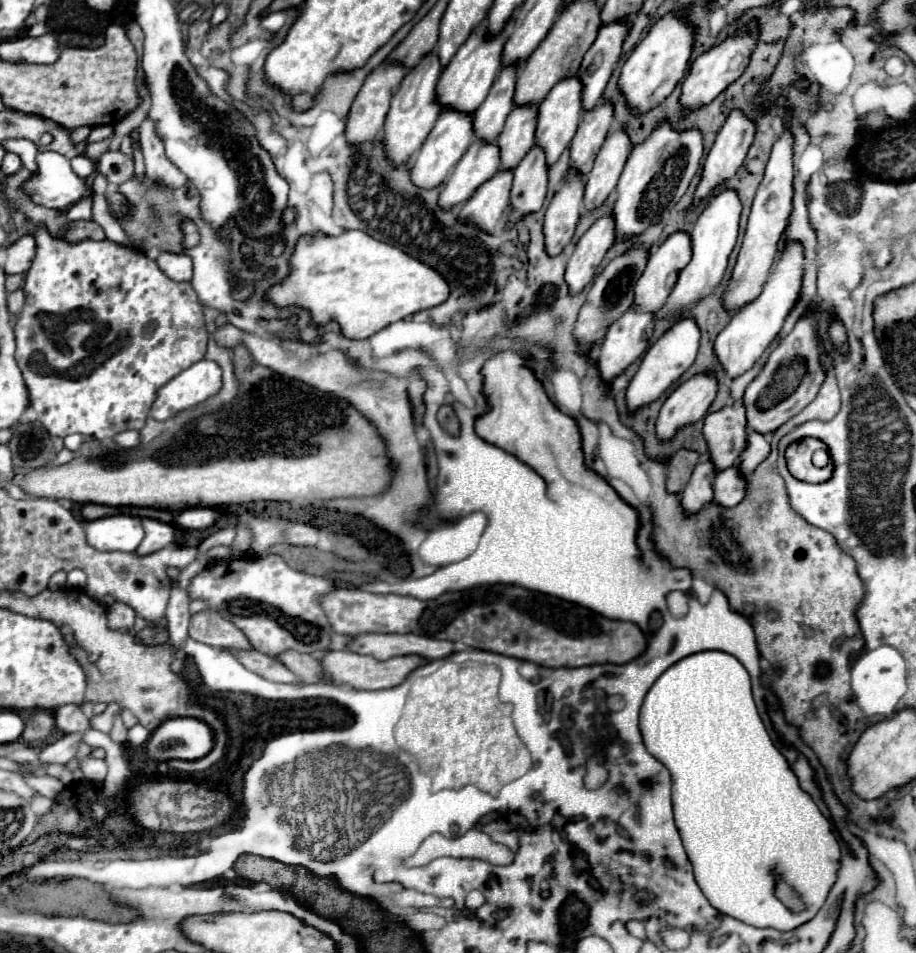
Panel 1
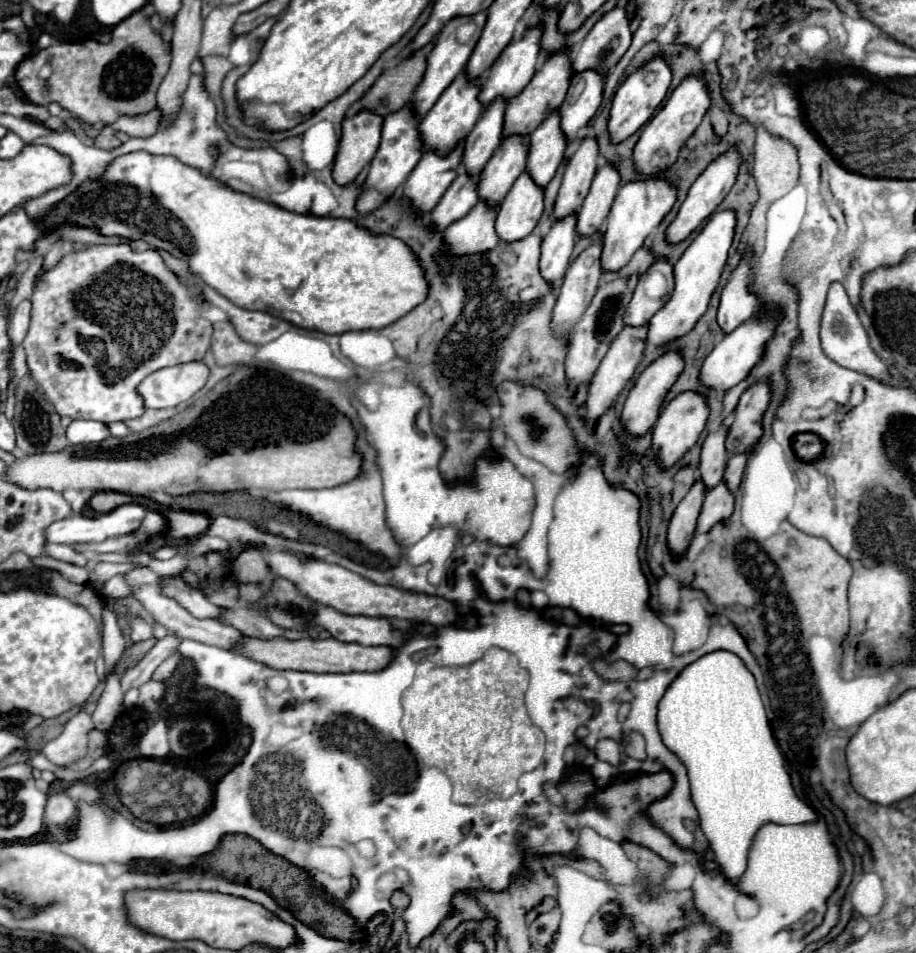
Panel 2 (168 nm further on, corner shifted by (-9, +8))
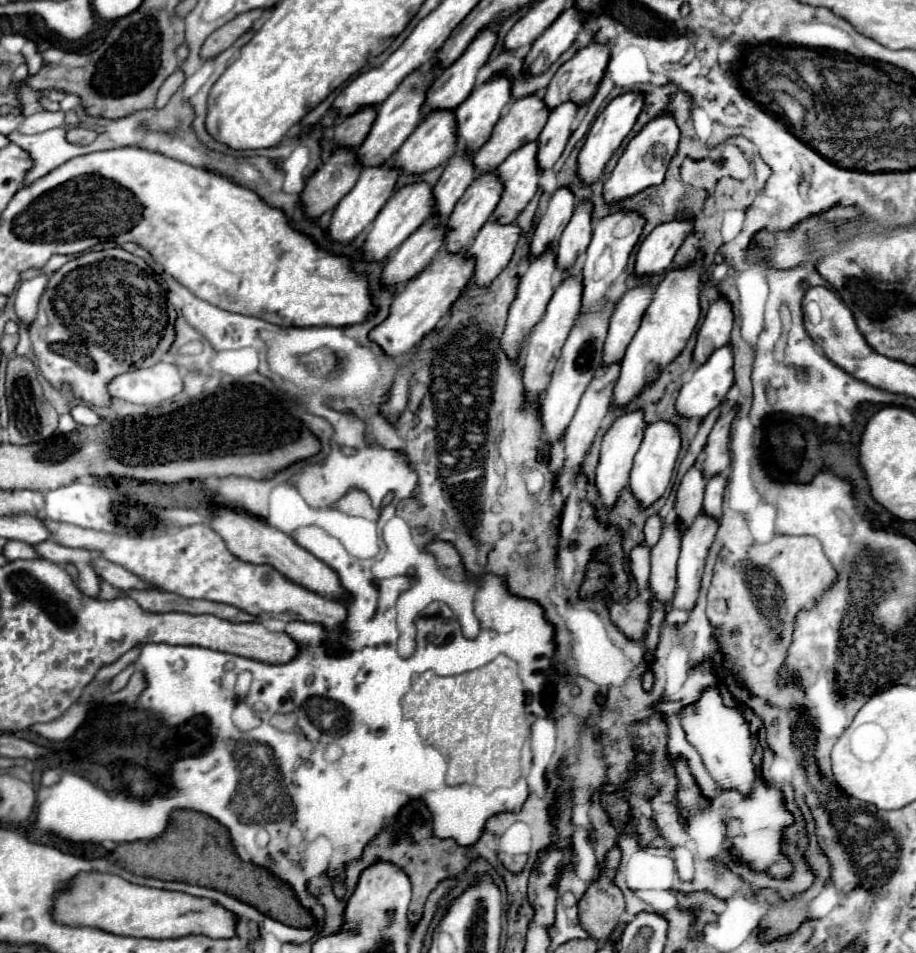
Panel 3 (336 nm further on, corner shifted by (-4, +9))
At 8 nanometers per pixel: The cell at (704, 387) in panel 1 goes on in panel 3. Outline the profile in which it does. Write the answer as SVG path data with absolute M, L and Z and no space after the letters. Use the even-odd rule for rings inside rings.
M657 421L657 423L647 425L641 447L639 447L639 451L635 453L635 459L633 459L631 481L629 481L629 491L633 493L633 497L639 501L639 505L643 509L653 505L669 487L679 449L681 449L681 437L679 437L679 431L677 431L675 425L665 423L665 421Z

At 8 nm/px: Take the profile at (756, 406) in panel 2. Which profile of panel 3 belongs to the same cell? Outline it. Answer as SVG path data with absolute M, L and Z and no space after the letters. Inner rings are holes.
M729 409L727 413L721 413L719 421L715 423L713 431L707 437L707 445L703 449L703 461L699 463L701 473L705 479L727 473L731 465L729 457L729 427L735 417L737 409Z

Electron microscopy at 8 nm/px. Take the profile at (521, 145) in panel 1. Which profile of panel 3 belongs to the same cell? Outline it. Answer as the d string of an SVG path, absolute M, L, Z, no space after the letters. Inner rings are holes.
M495 173L477 175L463 193L463 199L455 205L451 217L445 225L445 249L449 253L461 253L479 233L483 223L491 217L495 205L499 203L503 185L499 183Z

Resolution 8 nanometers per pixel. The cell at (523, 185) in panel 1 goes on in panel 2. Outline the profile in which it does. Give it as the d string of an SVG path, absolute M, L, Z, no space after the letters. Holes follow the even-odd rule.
M522 172L500 204L496 232L502 240L520 240L528 236L544 212L544 188L528 172Z

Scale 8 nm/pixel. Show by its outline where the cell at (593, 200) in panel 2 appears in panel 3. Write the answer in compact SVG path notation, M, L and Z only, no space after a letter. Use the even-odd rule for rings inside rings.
M579 203L571 221L567 223L555 253L555 263L559 269L571 269L579 259L579 255L585 253L587 243L591 241L591 231L593 231L591 209L593 209L591 203Z

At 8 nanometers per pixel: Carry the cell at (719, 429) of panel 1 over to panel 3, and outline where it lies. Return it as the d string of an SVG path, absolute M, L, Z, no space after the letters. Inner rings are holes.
M691 467L679 489L677 489L677 497L675 497L675 511L677 511L677 525L681 531L687 531L695 517L701 513L701 503L703 503L703 491L705 491L705 479L701 475L701 471L697 467Z

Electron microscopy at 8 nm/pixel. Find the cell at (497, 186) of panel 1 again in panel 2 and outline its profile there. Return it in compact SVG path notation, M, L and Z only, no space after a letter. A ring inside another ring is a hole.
M478 200L478 204L460 220L446 228L444 240L452 244L452 252L486 252L498 244L498 234L494 228L498 216L498 204L488 204Z

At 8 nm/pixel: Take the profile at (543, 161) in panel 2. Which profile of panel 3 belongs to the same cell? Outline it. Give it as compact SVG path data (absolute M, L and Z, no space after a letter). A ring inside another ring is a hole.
M527 143L519 151L511 153L495 171L503 183L503 195L493 211L493 217L501 225L509 225L525 209L537 191L541 171L537 167L537 143Z

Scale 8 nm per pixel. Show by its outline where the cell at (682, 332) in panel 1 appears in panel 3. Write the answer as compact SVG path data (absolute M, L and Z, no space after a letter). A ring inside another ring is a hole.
M633 411L629 415L619 417L613 427L607 431L601 443L601 457L599 465L595 471L595 487L601 495L601 501L607 509L613 509L623 493L623 489L629 485L629 471L631 463L635 457L635 451L639 449L639 443L643 441L643 431L645 431L645 421L643 421L643 411Z

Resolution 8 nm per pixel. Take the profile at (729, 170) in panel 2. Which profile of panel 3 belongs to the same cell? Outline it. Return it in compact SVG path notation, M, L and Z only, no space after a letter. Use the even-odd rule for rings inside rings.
M663 223L641 243L635 259L635 277L663 275L683 239L691 233L691 223Z

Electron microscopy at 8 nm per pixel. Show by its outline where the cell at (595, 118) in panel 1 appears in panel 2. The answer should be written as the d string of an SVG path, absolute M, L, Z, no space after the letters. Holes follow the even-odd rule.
M584 138L576 154L566 164L562 188L554 206L554 216L566 216L568 212L574 212L582 206L598 168L598 156L596 138Z

